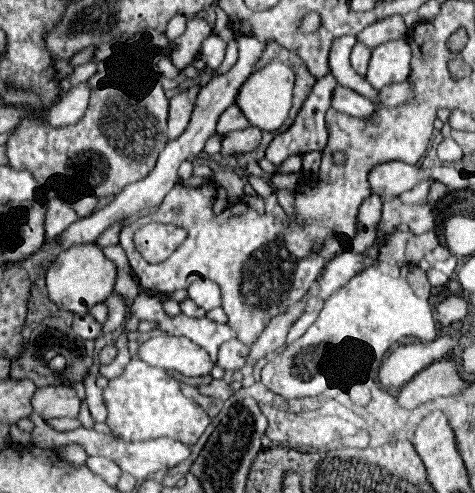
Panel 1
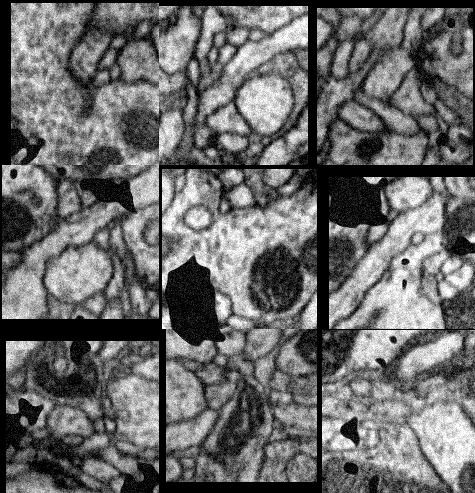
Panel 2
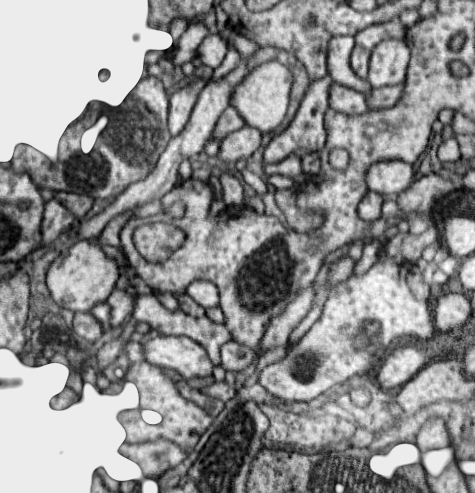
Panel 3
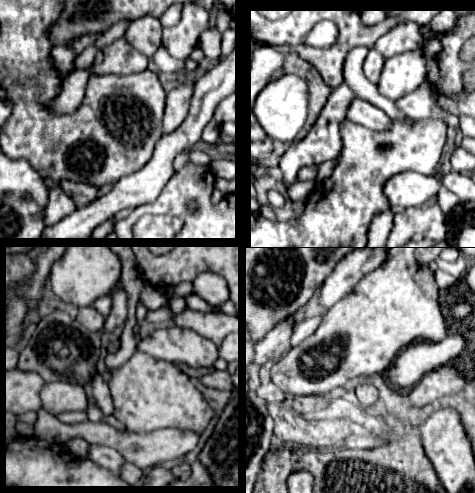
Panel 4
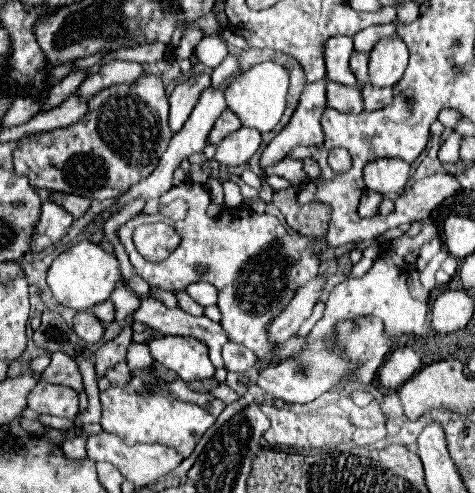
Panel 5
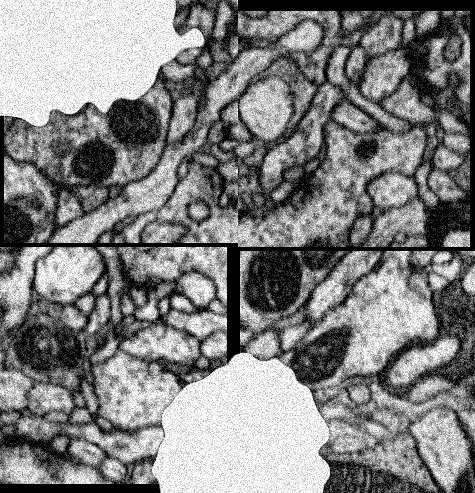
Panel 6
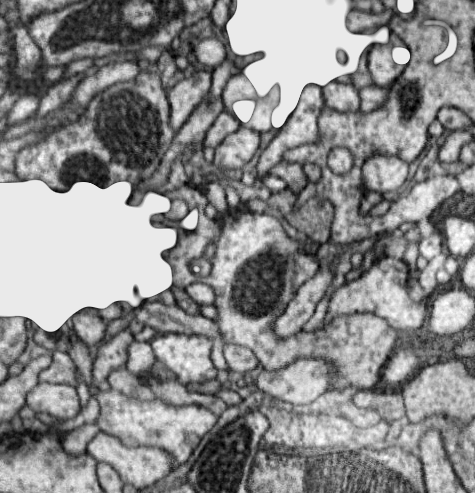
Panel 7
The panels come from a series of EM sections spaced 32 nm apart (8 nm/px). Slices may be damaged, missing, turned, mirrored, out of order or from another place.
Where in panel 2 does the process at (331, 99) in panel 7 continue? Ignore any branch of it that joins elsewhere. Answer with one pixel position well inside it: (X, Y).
(354, 114)

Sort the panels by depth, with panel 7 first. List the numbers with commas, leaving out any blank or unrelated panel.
7, 5, 3, 1, 4, 6, 2

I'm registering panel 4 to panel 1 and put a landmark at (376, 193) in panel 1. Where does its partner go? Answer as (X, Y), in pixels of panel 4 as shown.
(389, 203)

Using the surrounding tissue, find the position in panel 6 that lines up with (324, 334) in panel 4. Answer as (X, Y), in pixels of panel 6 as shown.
(318, 337)

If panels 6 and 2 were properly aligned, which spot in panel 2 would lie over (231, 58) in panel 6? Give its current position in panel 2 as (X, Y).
(218, 67)

